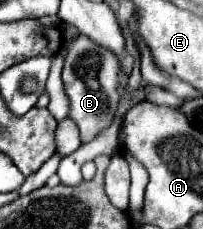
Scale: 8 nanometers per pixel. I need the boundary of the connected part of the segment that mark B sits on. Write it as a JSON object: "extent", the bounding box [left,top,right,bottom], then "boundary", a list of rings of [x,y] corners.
{"extent":[63,35,119,143],"boundary":[[[77,35],[65,45],[65,65],[63,65],[63,91],[69,99],[69,119],[79,127],[81,143],[89,143],[97,133],[109,127],[115,119],[119,105],[119,59],[113,51],[95,45],[89,37]]]}

